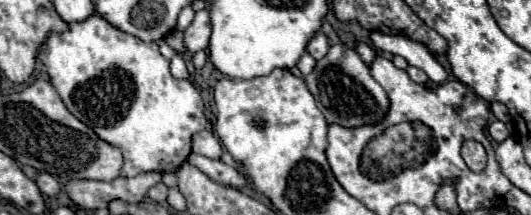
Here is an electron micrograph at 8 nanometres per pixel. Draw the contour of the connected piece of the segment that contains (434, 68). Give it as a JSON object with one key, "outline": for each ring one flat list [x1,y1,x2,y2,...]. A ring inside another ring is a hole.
{"outline":[[372,32,370,38,376,48,398,54,406,58,410,66,424,70,434,84,442,84,448,78,448,72,444,70,444,66,436,60,436,56,424,44,418,44,416,40,410,40,406,36,398,36,398,34,394,36,394,34,382,34,382,32]]}

